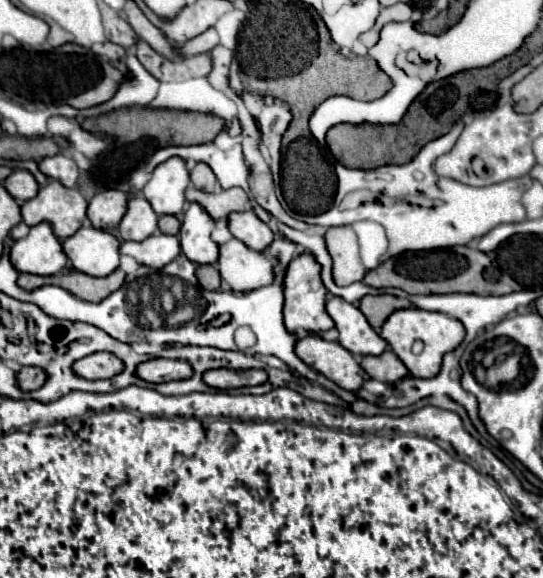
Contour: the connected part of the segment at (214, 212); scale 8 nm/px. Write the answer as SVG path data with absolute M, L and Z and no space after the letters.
M194 187L186 189L186 201L188 203L198 203L214 221L224 219L234 211L250 211L248 197L244 189L218 189L214 193L206 193Z

